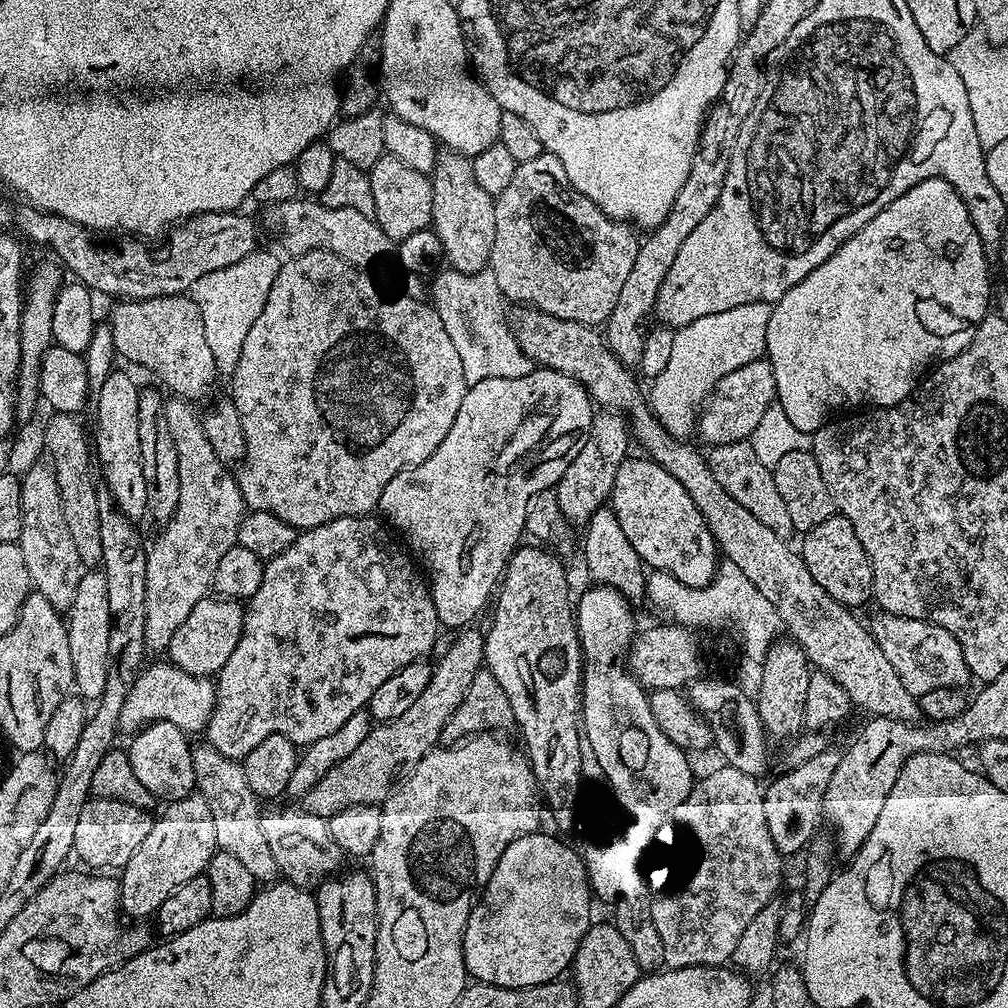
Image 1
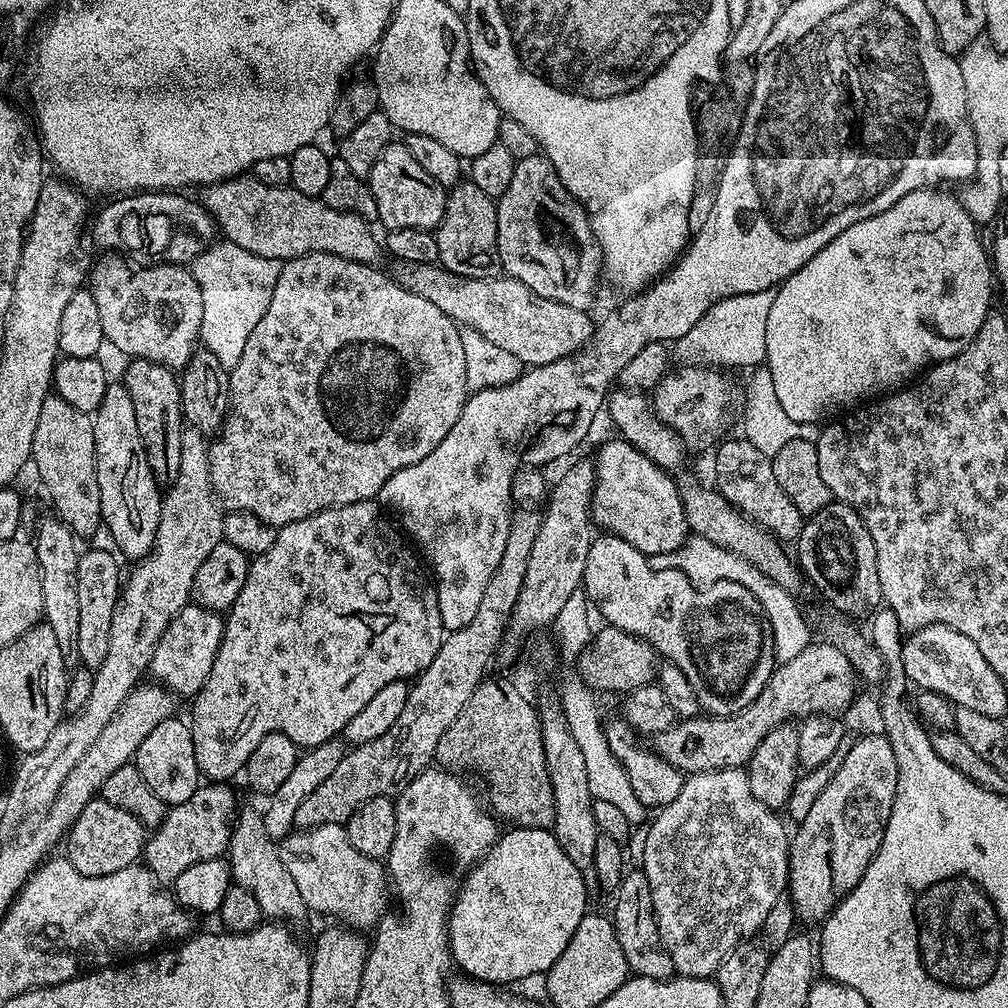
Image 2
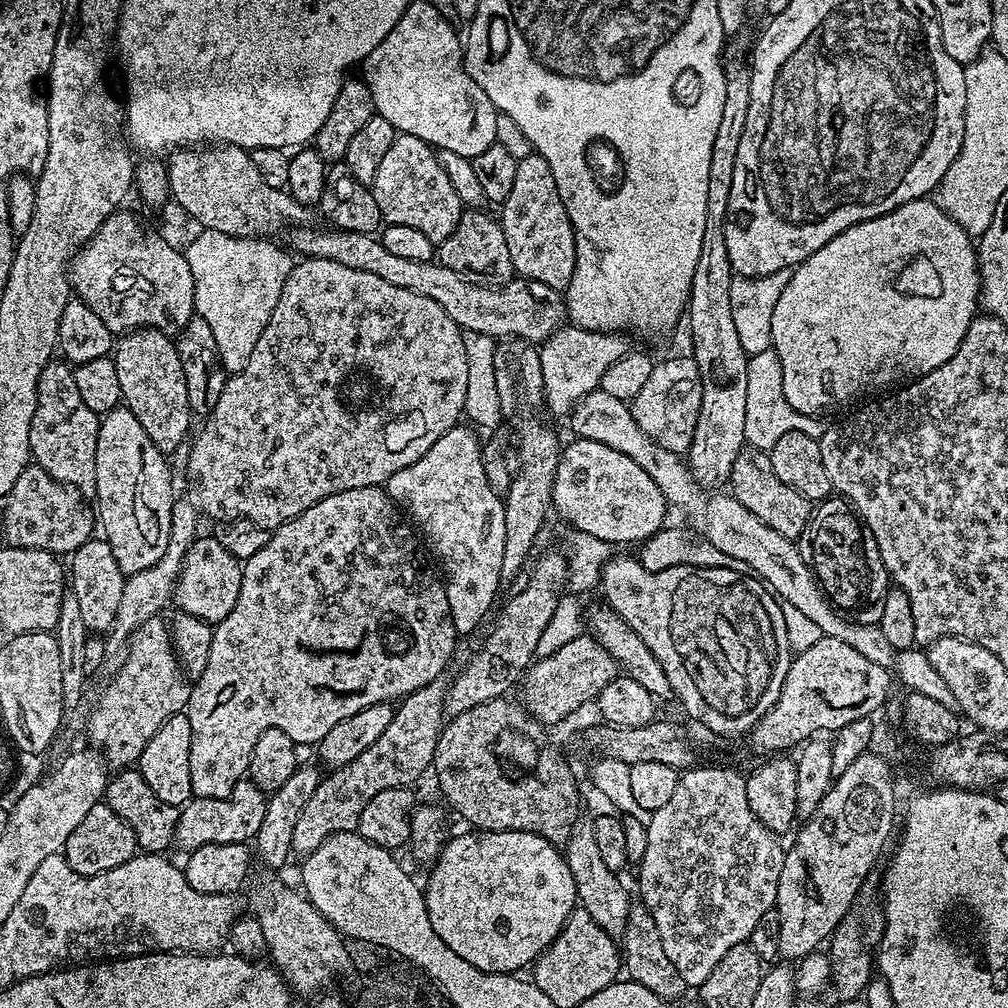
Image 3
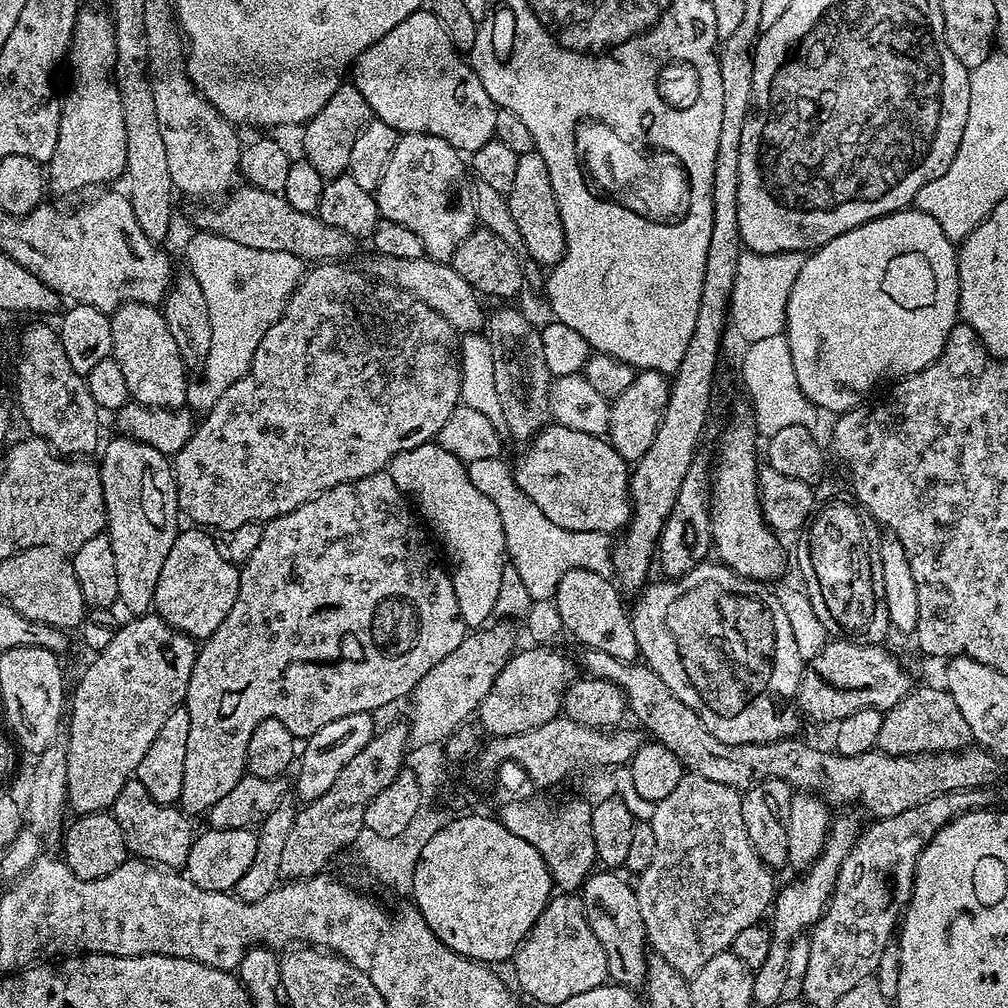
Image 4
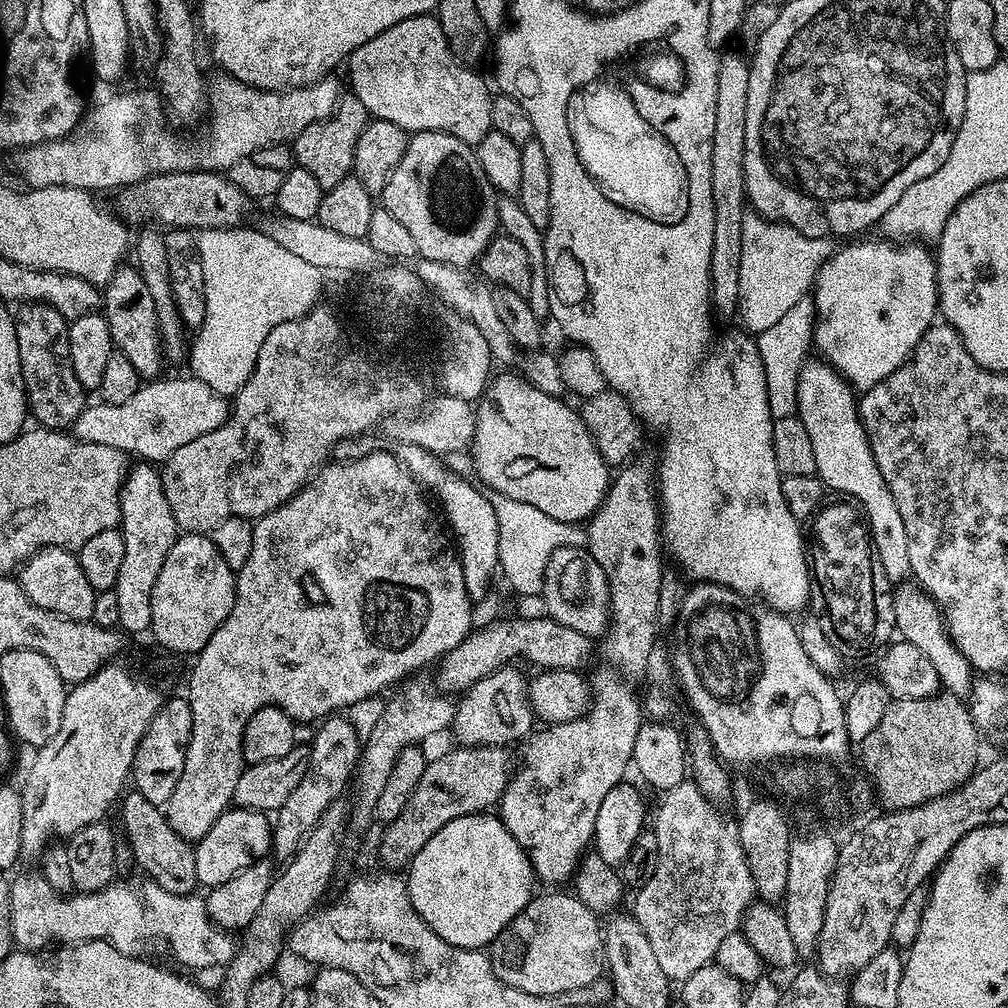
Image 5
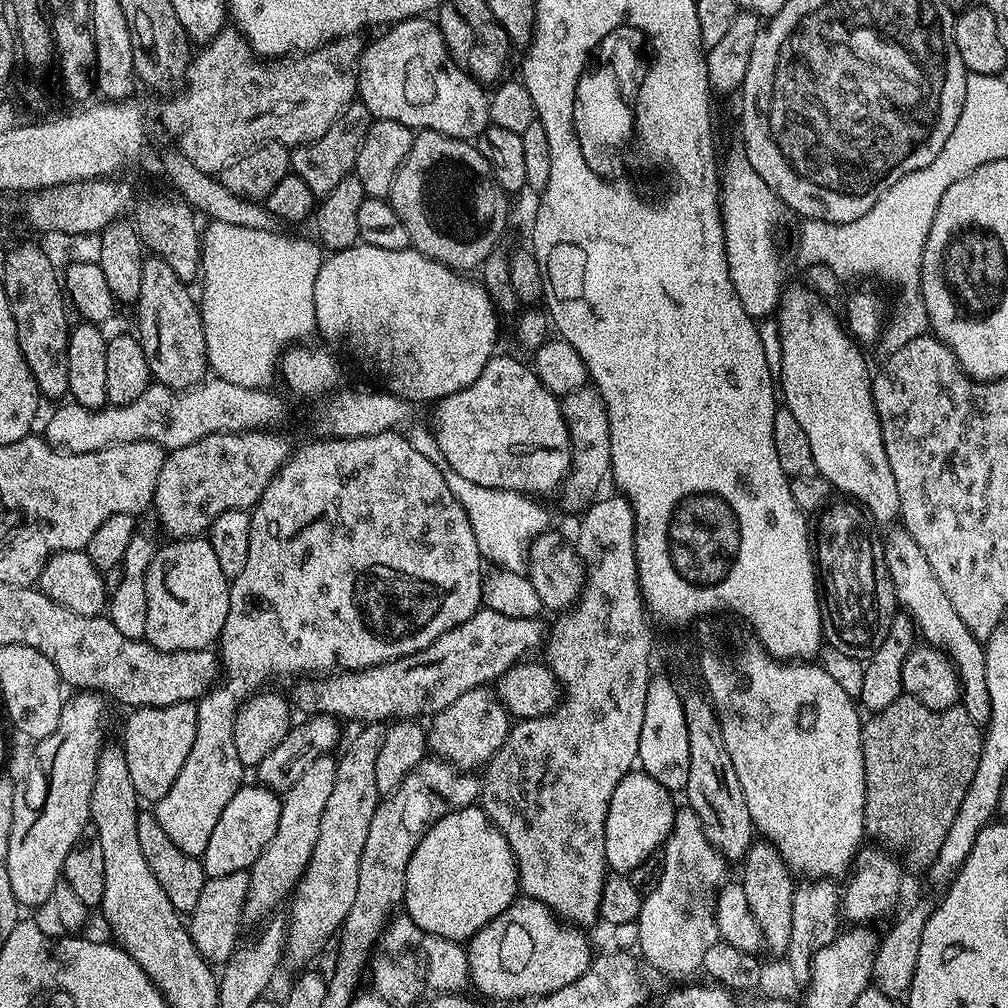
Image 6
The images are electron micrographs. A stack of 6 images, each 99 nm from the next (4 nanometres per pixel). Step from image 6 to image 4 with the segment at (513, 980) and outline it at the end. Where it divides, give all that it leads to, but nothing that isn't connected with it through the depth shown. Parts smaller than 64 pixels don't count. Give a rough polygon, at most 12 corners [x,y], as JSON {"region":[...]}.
{"region":[[553,895],[516,949],[530,999],[559,1006],[608,980],[583,899]]}

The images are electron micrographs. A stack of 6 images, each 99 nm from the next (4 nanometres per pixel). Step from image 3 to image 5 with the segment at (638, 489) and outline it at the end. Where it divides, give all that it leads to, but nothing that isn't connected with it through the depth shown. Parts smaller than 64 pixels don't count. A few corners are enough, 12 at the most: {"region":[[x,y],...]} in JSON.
{"region":[[522,375],[475,405],[475,479],[580,524],[610,465],[575,407]]}

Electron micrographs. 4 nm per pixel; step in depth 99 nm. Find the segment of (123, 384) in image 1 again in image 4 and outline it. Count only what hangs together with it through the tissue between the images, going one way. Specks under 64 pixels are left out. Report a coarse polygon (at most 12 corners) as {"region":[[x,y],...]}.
{"region":[[127,434],[98,460],[119,603],[153,607],[178,531],[165,453]]}

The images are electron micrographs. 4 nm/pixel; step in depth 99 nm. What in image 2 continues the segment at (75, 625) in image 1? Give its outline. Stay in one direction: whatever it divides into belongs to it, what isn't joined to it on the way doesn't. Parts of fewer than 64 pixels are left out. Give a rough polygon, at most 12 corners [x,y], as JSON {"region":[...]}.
{"region":[[104,548],[78,562],[80,664],[102,666],[122,591]]}

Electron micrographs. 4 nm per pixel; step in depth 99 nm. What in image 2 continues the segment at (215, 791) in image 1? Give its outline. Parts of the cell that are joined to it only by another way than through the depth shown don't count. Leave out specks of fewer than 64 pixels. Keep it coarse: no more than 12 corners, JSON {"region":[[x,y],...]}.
{"region":[[241,807],[226,859],[272,922],[309,915],[263,815]]}

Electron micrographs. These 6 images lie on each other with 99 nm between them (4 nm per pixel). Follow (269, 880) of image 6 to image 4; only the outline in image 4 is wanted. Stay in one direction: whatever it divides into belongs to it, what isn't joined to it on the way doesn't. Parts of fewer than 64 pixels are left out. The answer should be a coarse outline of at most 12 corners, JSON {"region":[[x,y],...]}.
{"region":[[373,713],[334,718],[303,741],[296,792],[322,798],[378,731]]}

